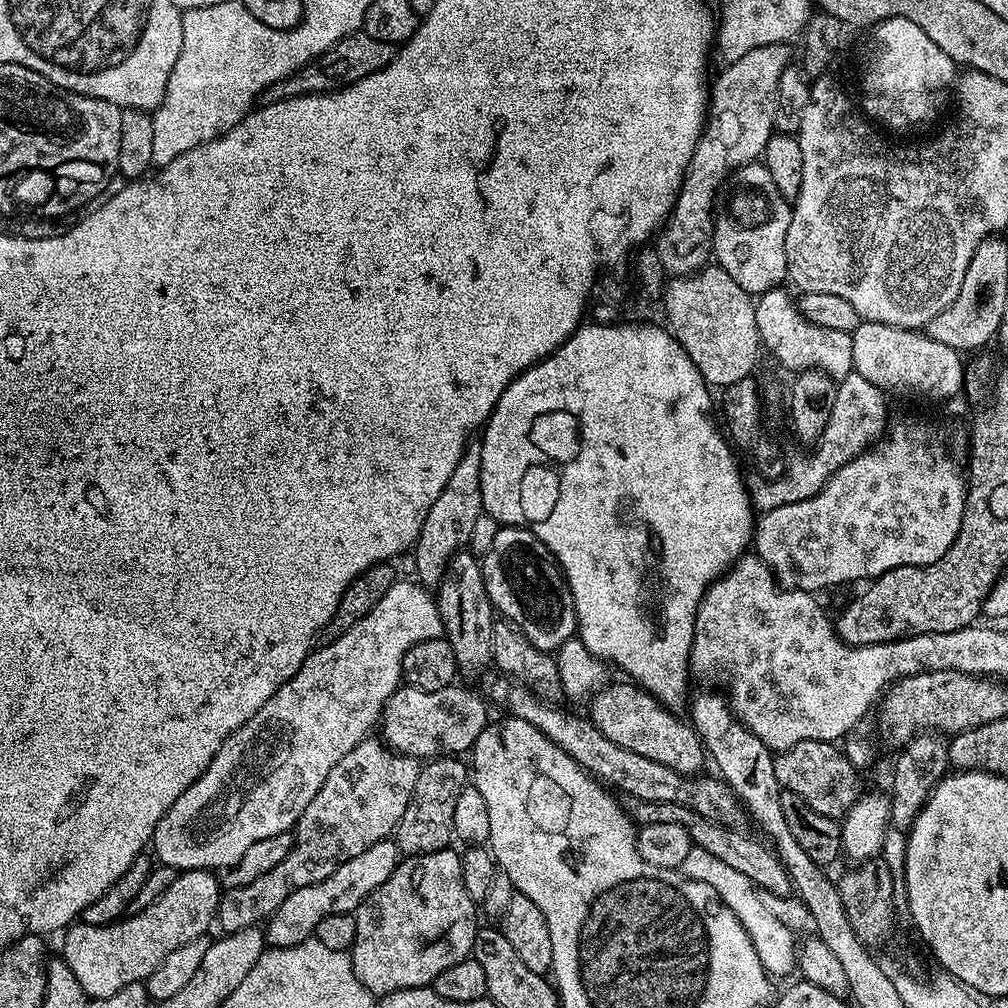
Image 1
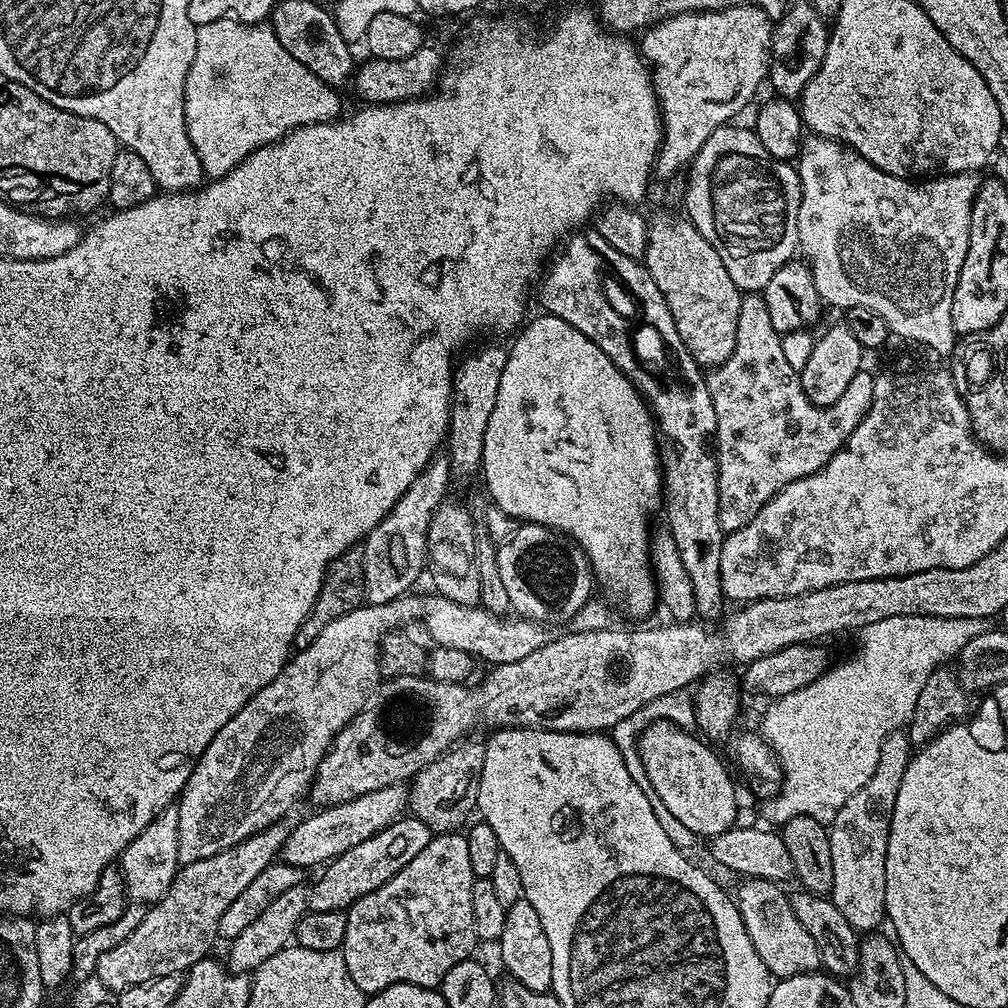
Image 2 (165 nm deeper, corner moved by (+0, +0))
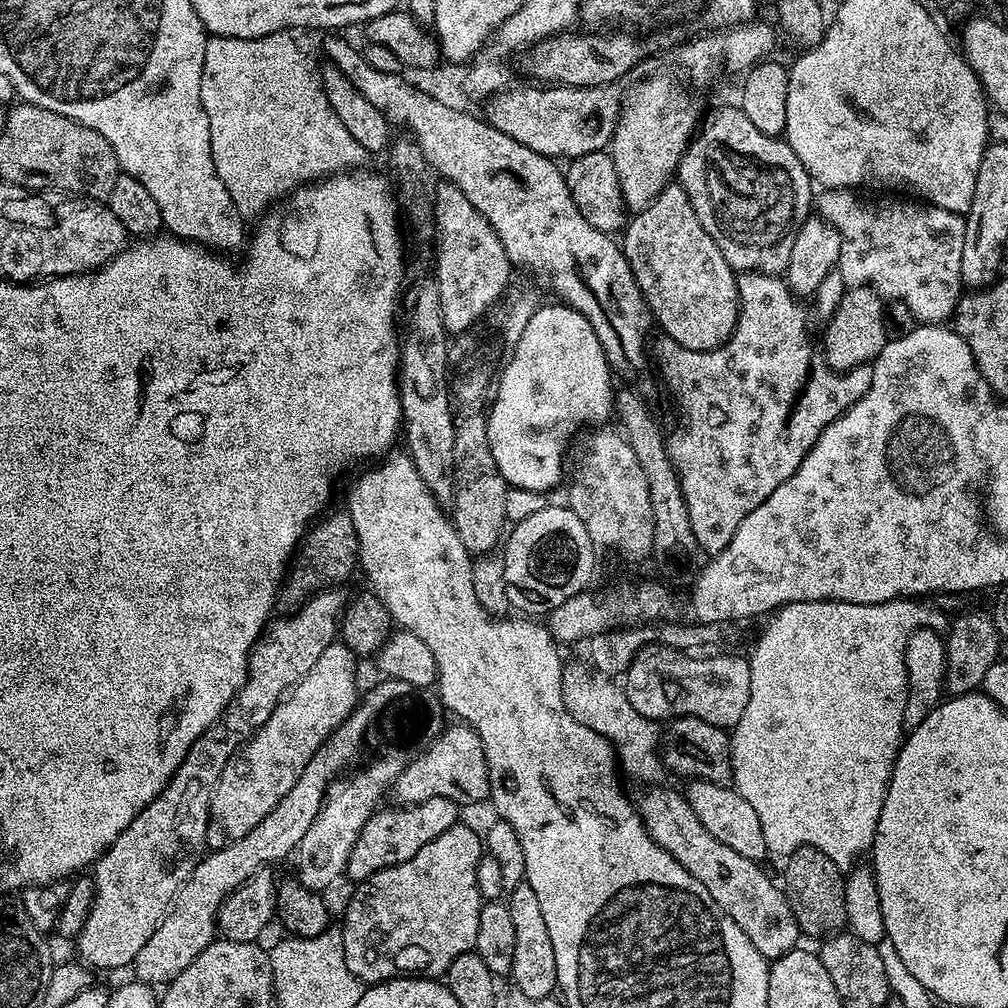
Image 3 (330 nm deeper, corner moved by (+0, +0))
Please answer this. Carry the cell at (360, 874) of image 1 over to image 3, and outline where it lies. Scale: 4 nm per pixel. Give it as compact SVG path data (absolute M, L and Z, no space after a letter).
M430 798L421 804L391 807L381 807L373 812L366 826L362 826L358 842L354 842L354 850L350 850L348 858L346 876L352 882L368 880L390 866L398 866L414 858L414 854L418 854L418 850L422 850L426 842L438 838L438 834L446 834L446 830L450 830L450 826L461 819L462 812L461 805L450 798Z

